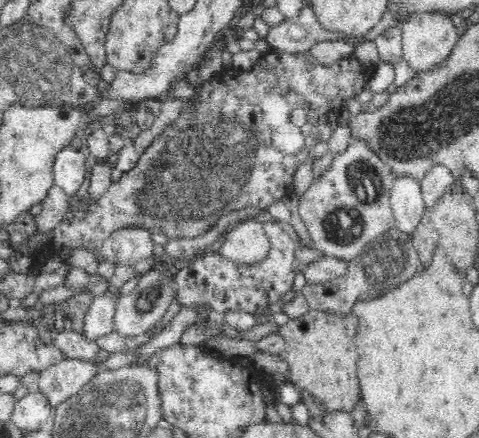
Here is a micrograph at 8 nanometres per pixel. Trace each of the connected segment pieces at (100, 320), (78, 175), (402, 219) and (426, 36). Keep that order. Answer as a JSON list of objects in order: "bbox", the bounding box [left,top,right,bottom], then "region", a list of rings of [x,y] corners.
[{"bbox":[85,288,120,339],"region":[[[120,288],[106,290],[102,296],[95,296],[90,302],[89,311],[85,316],[87,336],[96,339],[112,331],[112,316],[120,298]]]},{"bbox":[52,144,86,195],"region":[[[64,144],[54,156],[52,173],[53,182],[74,195],[86,178],[86,156],[69,144]]]},{"bbox":[390,174,427,234],"region":[[[411,174],[396,176],[391,188],[390,204],[396,225],[409,234],[418,226],[427,207],[421,190],[421,181]]]},{"bbox":[401,13,458,69],"region":[[[412,13],[402,25],[401,56],[417,69],[434,68],[450,54],[458,32],[448,13]]]}]

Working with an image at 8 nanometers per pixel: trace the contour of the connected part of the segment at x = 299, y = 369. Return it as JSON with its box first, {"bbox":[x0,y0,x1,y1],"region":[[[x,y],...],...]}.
{"bbox":[278,307,360,411],"region":[[[311,307],[278,326],[285,344],[281,355],[290,366],[289,381],[300,385],[302,389],[310,389],[312,395],[324,401],[330,410],[348,411],[360,396],[357,373],[360,352],[353,341],[357,326],[358,319],[353,312]]]}

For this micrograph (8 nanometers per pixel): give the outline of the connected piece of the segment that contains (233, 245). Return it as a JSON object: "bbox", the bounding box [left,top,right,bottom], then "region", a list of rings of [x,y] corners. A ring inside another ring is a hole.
{"bbox":[219,219,270,264],"region":[[[245,219],[237,222],[225,233],[224,237],[225,239],[223,245],[219,248],[219,252],[230,260],[245,262],[246,264],[263,261],[270,249],[268,236],[264,233],[262,224],[257,221]]]}

